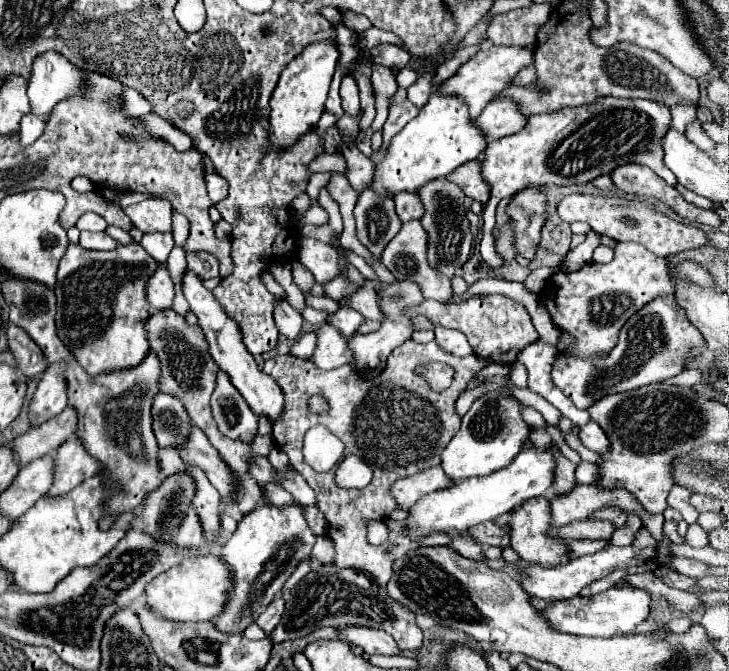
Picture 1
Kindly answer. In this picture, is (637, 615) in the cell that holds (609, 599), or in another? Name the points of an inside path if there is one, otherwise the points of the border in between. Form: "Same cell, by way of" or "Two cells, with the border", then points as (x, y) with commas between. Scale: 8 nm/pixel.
Same cell, by way of (621, 615)

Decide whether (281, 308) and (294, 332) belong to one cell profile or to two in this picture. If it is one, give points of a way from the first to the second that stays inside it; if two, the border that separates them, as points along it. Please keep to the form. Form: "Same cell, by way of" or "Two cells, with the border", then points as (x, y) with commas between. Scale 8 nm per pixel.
Same cell, by way of (285, 323)

